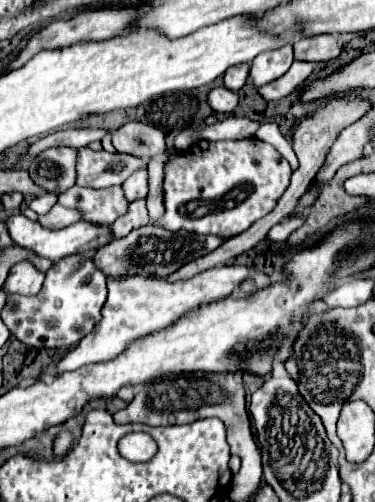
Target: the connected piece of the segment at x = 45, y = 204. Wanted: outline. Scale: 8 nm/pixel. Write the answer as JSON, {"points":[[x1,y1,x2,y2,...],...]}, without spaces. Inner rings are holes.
{"points":[[45,193,45,195,41,195,41,197,35,197,29,207,31,207,37,215,43,215,43,213,47,213,47,211,53,207,53,195,51,195,51,193]]}

